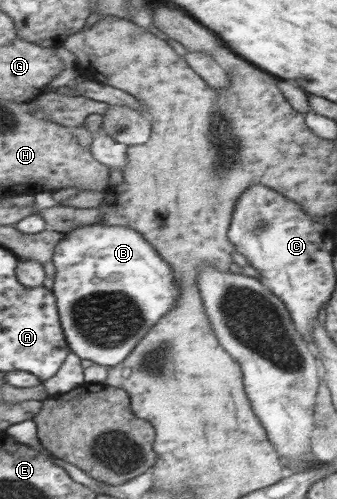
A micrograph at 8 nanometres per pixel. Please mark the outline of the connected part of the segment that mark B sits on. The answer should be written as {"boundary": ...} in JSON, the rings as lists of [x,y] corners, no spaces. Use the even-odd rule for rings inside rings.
{"boundary":[[[87,224],[61,233],[63,238],[55,245],[51,266],[54,268],[53,296],[56,298],[60,328],[64,332],[68,348],[80,358],[103,367],[114,367],[128,358],[127,354],[148,328],[170,308],[178,296],[172,284],[172,272],[164,264],[152,246],[148,246],[140,234],[118,226],[102,227]]]}

